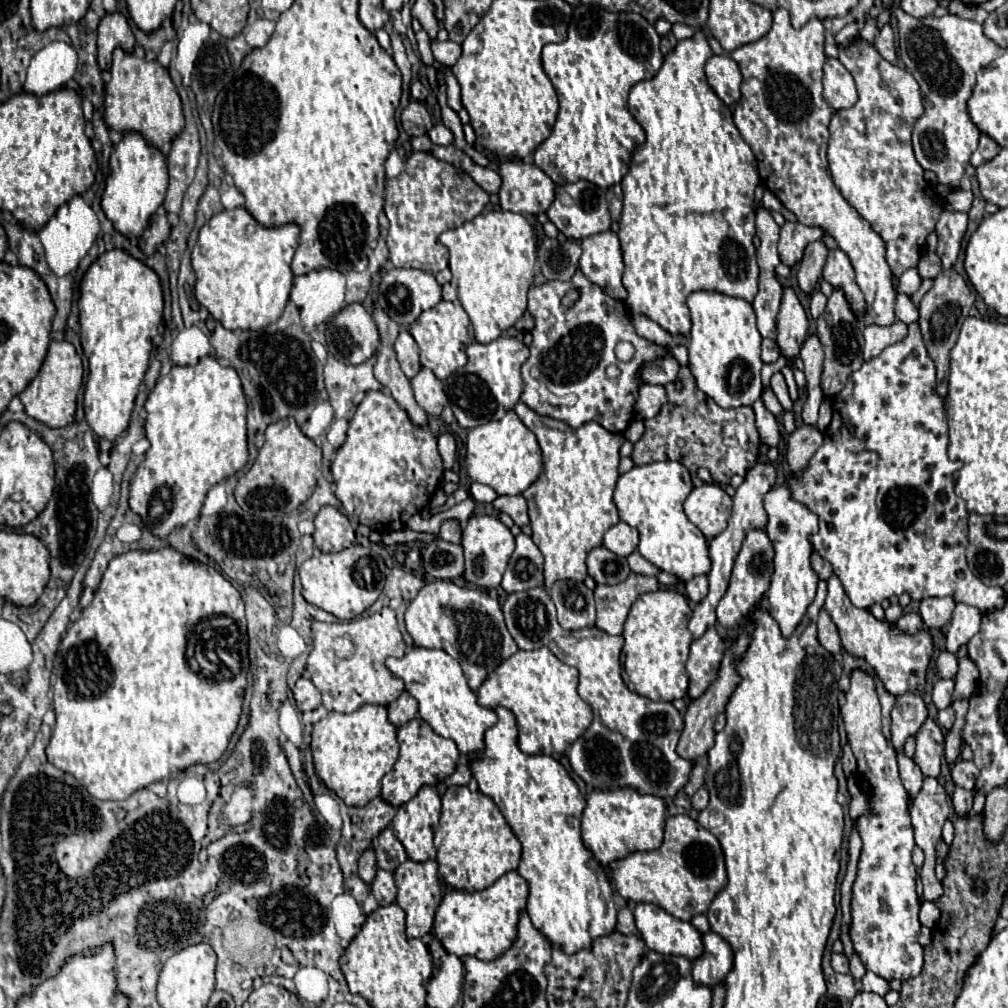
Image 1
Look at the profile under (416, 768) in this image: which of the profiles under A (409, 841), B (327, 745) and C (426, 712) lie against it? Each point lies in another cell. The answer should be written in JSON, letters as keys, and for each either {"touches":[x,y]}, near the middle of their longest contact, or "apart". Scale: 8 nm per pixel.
{"A":{"touches":[416,793]},"B":{"touches":[393,764]},"C":{"touches":[441,735]}}

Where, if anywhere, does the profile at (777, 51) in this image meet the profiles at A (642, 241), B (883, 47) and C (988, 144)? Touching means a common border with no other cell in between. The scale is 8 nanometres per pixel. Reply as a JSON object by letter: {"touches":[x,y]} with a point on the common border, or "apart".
{"A":{"touches":[747,144]},"B":"apart","C":"apart"}

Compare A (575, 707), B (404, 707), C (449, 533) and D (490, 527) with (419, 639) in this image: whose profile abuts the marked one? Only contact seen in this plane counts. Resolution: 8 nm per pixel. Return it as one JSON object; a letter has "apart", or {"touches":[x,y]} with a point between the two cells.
{"A":{"touches":[496,667]},"B":"apart","C":"apart","D":{"touches":[477,588]}}

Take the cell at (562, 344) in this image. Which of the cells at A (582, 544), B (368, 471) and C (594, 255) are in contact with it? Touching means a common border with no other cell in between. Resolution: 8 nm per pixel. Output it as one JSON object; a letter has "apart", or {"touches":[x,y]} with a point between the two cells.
{"A":{"touches":[568,423]},"B":"apart","C":{"touches":[599,286]}}

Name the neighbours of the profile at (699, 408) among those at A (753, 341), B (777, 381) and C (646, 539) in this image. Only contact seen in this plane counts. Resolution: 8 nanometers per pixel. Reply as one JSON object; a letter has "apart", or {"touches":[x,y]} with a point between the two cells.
{"A":{"touches":[708,396]},"B":"apart","C":{"touches":[673,461]}}

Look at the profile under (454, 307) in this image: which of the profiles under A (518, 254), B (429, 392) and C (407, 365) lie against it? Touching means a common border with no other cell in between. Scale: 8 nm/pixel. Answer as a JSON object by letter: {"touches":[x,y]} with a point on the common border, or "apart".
{"A":{"touches":[467,317]},"B":{"touches":[433,373]},"C":{"touches":[417,345]}}

